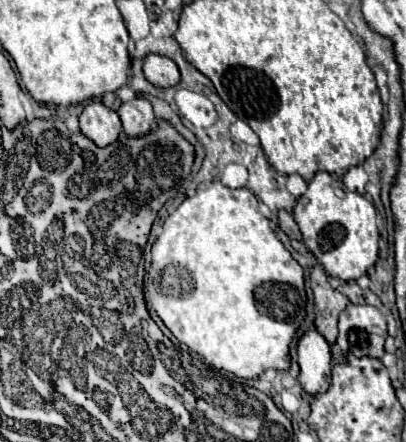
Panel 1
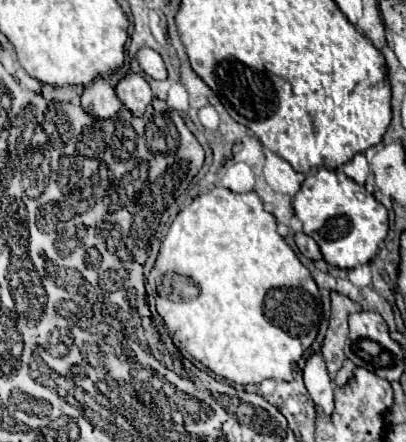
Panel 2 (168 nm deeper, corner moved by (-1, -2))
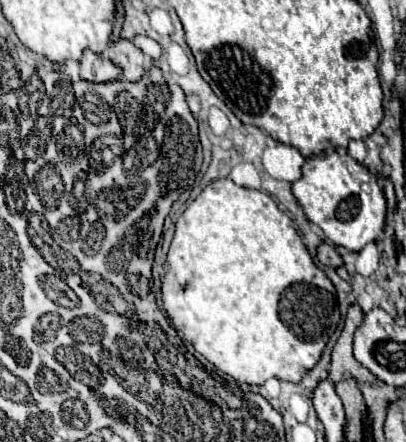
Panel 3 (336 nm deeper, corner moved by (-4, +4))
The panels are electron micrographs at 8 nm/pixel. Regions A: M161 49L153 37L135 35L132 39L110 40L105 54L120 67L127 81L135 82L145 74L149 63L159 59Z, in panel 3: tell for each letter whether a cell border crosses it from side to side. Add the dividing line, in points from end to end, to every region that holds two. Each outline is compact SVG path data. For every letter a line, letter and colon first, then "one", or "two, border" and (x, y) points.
A: two, border (132, 39), (131, 41), (150, 62)

